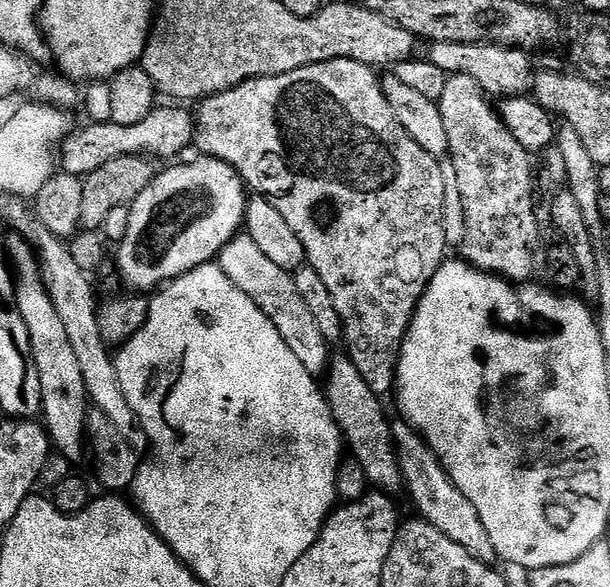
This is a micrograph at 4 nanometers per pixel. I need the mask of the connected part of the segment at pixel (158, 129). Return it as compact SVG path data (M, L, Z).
M157 105L153 107L152 112L146 117L142 117L142 121L138 121L138 125L118 125L117 123L93 123L89 122L88 127L73 130L72 134L65 137L63 143L58 148L58 163L62 166L63 174L86 176L94 173L94 169L98 169L98 165L106 165L106 161L114 161L114 157L122 157L123 155L142 155L151 157L153 160L168 159L164 161L172 161L183 153L187 147L193 146L196 137L196 120L191 110L187 111L184 105L168 105L172 107L163 107Z

